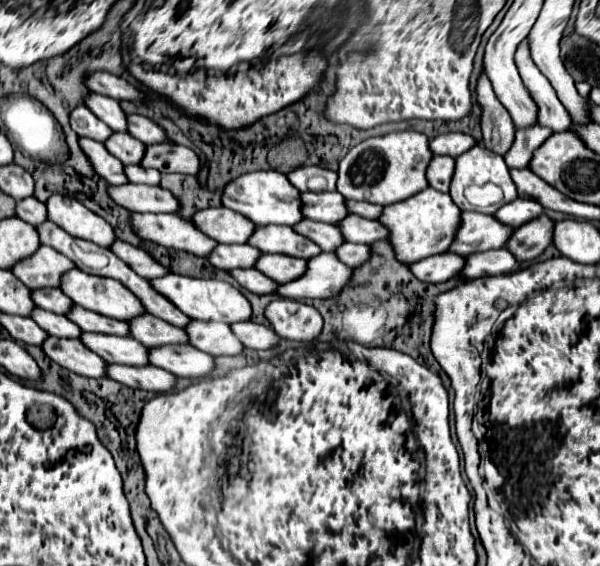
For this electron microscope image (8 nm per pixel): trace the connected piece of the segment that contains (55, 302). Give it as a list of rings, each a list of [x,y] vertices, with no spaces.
[[[41,288],[39,292],[33,292],[35,296],[35,304],[43,310],[49,310],[53,314],[67,314],[73,306],[73,302],[69,300],[69,296],[63,296],[63,292],[59,288]]]

